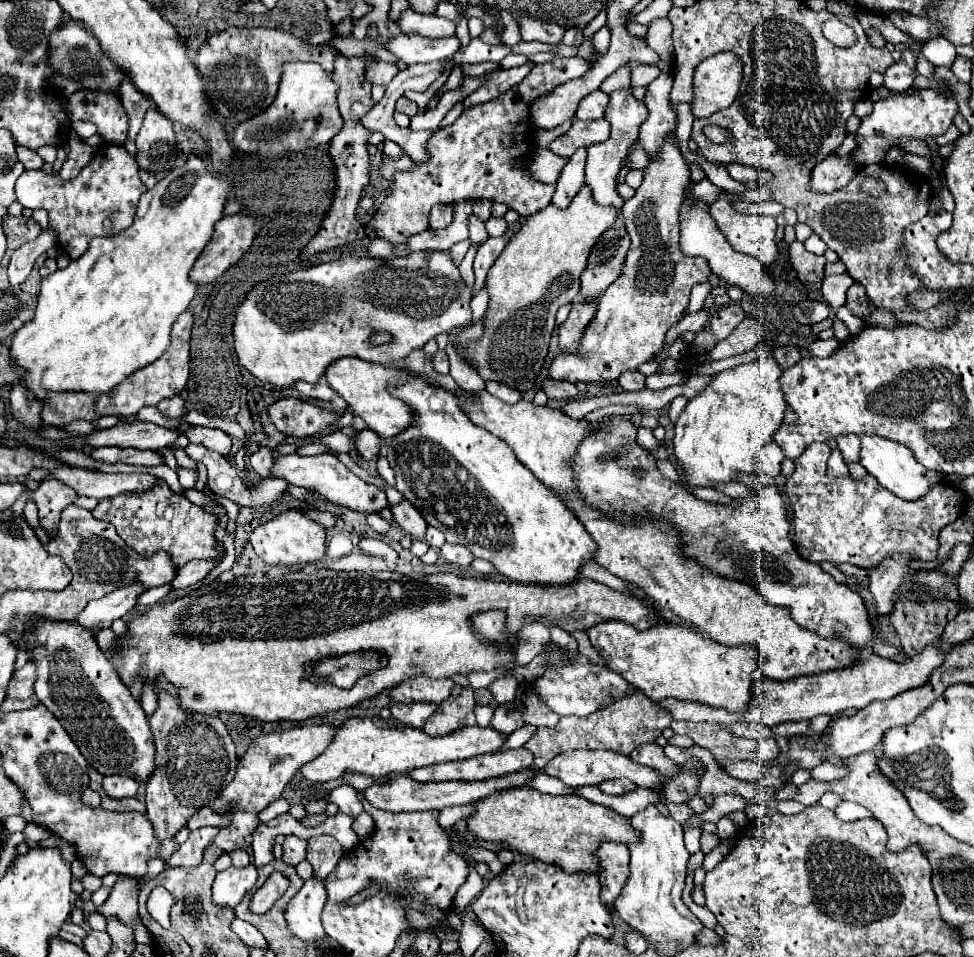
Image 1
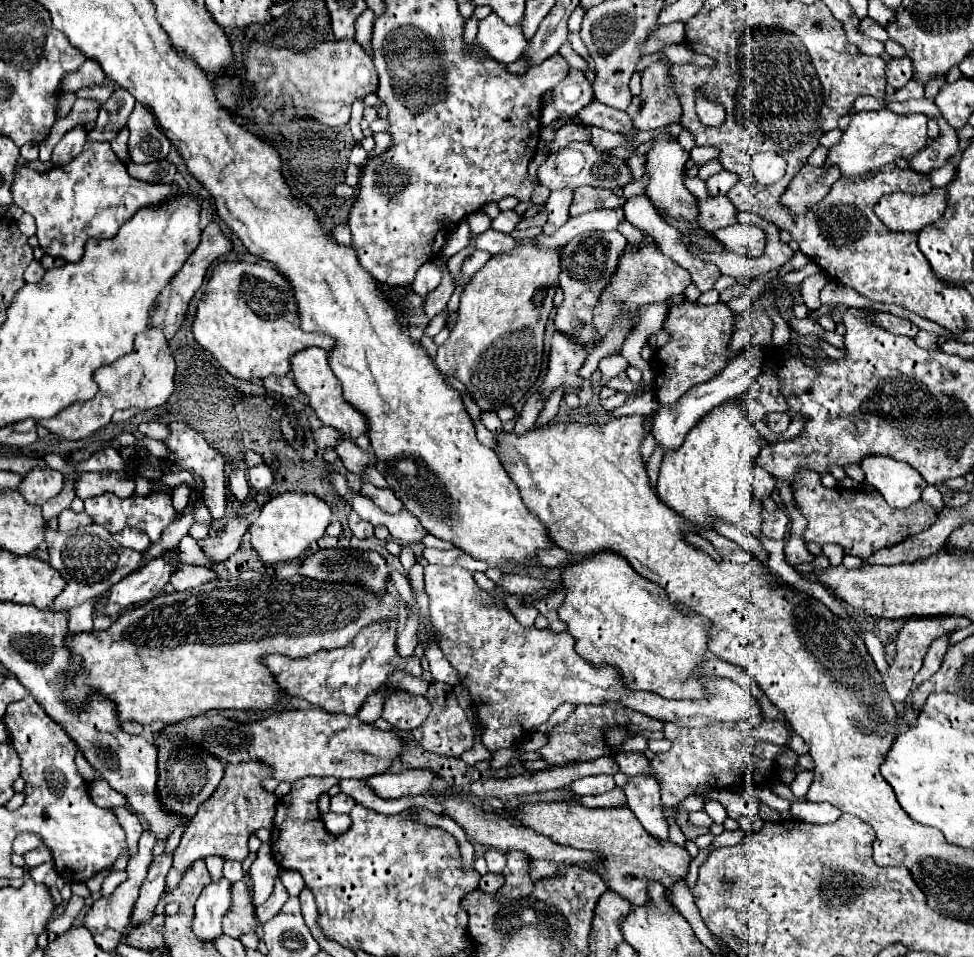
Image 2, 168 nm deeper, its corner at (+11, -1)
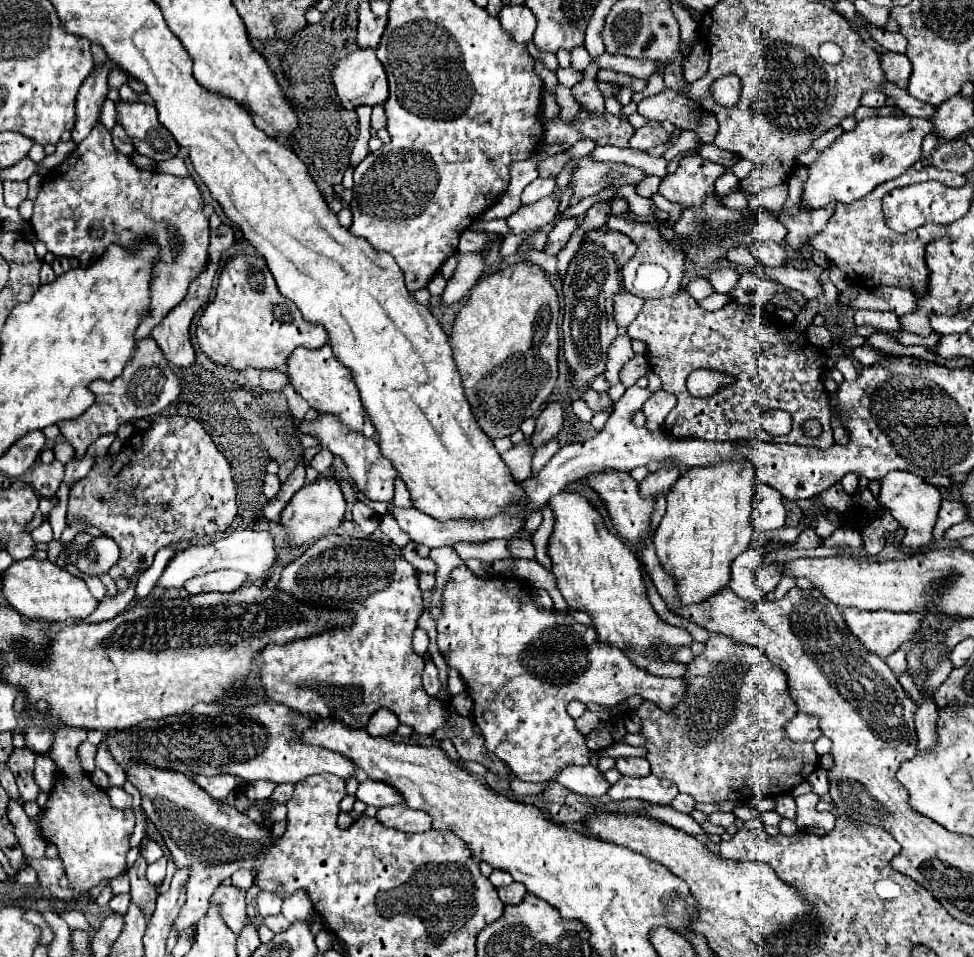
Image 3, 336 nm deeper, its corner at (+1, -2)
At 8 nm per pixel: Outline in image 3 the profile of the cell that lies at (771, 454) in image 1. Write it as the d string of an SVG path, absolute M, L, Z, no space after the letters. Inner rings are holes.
M764 483L756 485L754 493L754 511L752 511L752 527L754 531L772 531L784 527L786 509L782 503L782 495Z

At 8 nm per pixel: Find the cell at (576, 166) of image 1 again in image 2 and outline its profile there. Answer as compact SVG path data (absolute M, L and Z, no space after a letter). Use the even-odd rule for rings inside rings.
M556 190L550 194L546 202L546 212L548 212L548 222L544 224L542 232L544 234L554 234L566 220L570 218L568 208L572 204L572 192L570 190Z

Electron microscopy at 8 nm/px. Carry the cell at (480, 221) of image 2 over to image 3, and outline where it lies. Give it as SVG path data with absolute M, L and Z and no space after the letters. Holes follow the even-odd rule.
M458 253L458 267L452 273L452 279L448 281L442 299L446 305L452 305L468 295L468 291L478 283L486 269L486 259L482 255L474 253Z

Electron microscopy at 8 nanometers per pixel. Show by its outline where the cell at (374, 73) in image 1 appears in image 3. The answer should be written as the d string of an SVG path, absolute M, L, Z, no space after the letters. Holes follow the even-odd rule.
M358 49L348 57L338 59L338 63L332 69L332 85L336 89L336 95L346 109L356 109L360 105L384 105L388 99L388 79L382 63L378 61L374 49Z

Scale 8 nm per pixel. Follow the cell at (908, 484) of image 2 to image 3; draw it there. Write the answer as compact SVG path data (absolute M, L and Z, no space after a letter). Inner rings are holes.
M890 471L880 479L880 501L894 515L894 519L906 527L906 535L902 539L902 547L924 547L932 539L932 527L938 519L940 509L940 491L936 485L926 483L922 477L908 471Z

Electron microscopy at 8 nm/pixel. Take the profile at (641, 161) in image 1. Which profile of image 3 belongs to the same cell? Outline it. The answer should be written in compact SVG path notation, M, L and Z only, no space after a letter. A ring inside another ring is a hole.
M724 267L724 269L714 269L710 275L706 275L706 279L714 287L714 291L728 293L738 281L738 273L732 271L730 267Z

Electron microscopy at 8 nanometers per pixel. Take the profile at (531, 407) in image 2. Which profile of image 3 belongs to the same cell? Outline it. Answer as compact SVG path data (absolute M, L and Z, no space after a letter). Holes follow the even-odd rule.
M526 437L520 445L514 445L510 451L502 453L502 459L510 467L512 477L516 481L522 481L522 479L530 477L532 457L534 457L532 453L534 453L534 447L530 447L530 437Z

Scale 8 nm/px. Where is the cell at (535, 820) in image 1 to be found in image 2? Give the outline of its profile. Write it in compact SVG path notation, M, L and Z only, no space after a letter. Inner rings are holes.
M554 802L548 806L532 806L532 810L512 810L524 826L552 838L556 844L584 848L604 854L604 870L598 870L602 880L610 890L618 892L622 898L636 906L646 906L650 902L648 884L660 882L664 886L664 898L670 902L670 888L676 882L684 882L692 856L684 846L678 846L670 840L662 842L652 838L632 814L628 806L624 808L586 808L574 802Z

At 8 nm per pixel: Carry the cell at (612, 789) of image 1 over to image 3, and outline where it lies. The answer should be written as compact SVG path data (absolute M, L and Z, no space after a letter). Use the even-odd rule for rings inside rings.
M570 765L570 767L564 767L556 781L560 785L564 785L566 789L578 793L578 795L590 795L590 797L600 797L600 795L606 795L608 789L610 789L610 783L604 779L604 775L592 767L592 765L584 765L584 767L578 767L578 765Z

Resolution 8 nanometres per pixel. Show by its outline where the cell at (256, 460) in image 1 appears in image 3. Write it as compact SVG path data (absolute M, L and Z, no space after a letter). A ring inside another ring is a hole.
M266 473L262 489L264 489L264 495L266 495L268 499L276 497L276 493L278 493L278 489L280 489L280 481L278 481L278 475L270 475L270 473Z

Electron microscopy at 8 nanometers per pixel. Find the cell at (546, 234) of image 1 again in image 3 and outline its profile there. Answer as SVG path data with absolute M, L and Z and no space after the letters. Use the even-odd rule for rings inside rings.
M522 261L480 279L456 315L450 333L456 369L462 375L472 413L490 439L510 437L524 419L536 415L550 395L558 377L558 313L558 295L544 269L536 263Z

